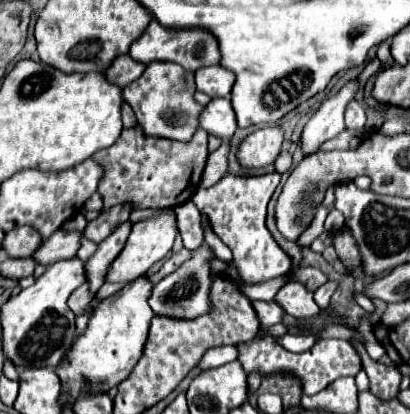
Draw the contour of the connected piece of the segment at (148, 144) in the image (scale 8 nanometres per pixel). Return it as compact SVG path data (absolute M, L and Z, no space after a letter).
M137 127L135 129L131 129L131 131L123 131L121 133L121 137L111 145L111 147L107 147L107 151L99 151L99 155L95 155L95 161L97 163L103 163L103 167L105 167L105 171L107 171L107 175L103 177L103 183L99 183L99 195L101 195L101 199L103 199L103 209L111 209L111 207L115 207L115 205L127 205L129 203L129 207L131 207L131 211L137 211L139 209L146 208L159 208L159 209L167 209L172 208L176 204L175 202L171 203L170 197L191 197L195 191L197 191L197 187L199 187L199 181L201 181L201 175L203 175L203 169L205 169L205 161L207 161L207 155L209 155L209 151L207 151L207 133L203 131L203 129L199 129L197 133L195 133L195 139L191 141L191 143L171 143L169 139L147 139L145 135L143 135L143 131L139 131Z

